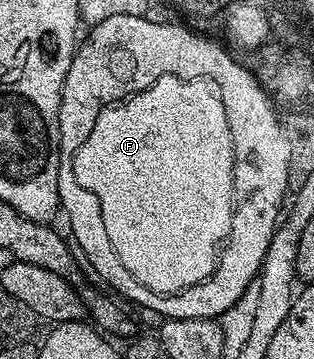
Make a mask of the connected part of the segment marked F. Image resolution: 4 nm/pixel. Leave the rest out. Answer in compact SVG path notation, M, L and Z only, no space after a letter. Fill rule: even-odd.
M176 74L164 75L158 83L151 85L151 89L140 91L130 99L122 99L120 103L105 107L103 113L99 113L95 121L95 129L91 129L91 137L83 141L83 149L79 149L75 157L75 177L79 177L79 185L83 185L83 189L91 189L91 193L95 193L103 213L103 225L107 225L107 237L111 237L111 245L115 253L119 253L119 261L123 261L123 269L127 269L127 273L131 273L135 281L143 281L147 289L164 295L179 295L182 291L188 291L191 285L202 283L217 267L219 252L228 239L231 229L235 192L232 183L225 183L225 179L209 179L209 171L217 171L225 155L233 155L231 129L227 121L227 113L223 109L223 101L208 82L199 79L182 79Z

